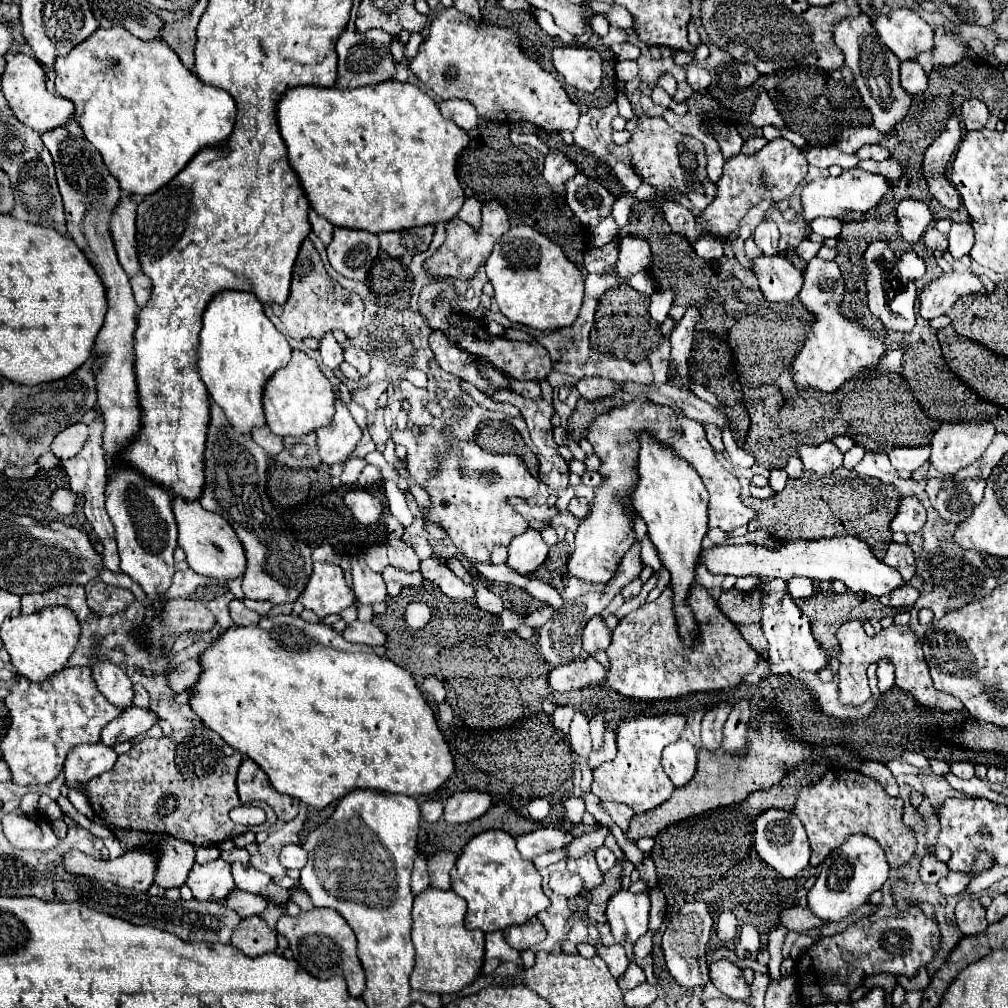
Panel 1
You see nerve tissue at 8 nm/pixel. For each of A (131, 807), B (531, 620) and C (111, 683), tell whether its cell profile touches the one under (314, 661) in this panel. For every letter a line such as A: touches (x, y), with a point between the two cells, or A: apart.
A: touches (223, 739)
B: apart
C: apart

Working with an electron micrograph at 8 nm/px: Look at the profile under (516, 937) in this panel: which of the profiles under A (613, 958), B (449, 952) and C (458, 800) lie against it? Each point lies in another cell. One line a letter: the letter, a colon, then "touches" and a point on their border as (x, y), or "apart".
A: apart
B: apart
C: apart

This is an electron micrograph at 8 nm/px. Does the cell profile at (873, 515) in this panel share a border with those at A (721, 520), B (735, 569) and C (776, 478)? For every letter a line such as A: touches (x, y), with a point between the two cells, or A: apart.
A: touches (753, 510)
B: touches (837, 535)
C: touches (782, 488)

